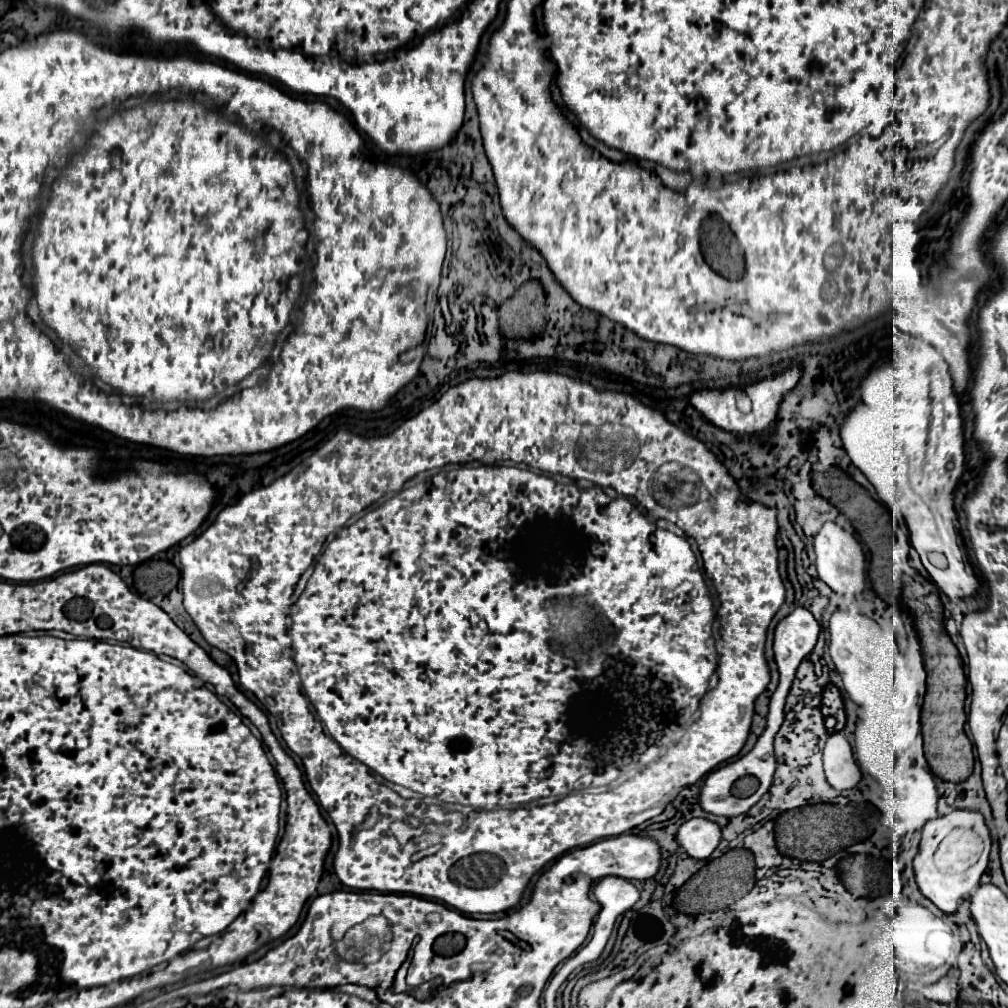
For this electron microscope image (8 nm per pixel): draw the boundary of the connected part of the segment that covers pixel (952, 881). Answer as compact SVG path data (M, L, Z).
M952 809L950 813L932 819L922 827L922 839L914 857L914 873L920 891L944 913L954 913L956 907L978 885L980 875L988 865L990 833L982 813L974 809Z

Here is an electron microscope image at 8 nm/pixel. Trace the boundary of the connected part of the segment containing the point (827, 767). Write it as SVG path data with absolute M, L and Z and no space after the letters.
M842 731L828 737L822 753L824 753L824 771L828 783L838 791L856 787L856 783L862 779L862 773L854 759L852 747Z

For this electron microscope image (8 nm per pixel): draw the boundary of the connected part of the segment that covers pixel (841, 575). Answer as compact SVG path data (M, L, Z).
M826 521L818 535L814 537L814 549L816 549L816 569L820 579L832 587L834 593L840 595L856 595L862 593L866 587L866 555L862 551L862 545L858 539L844 531L834 521Z

